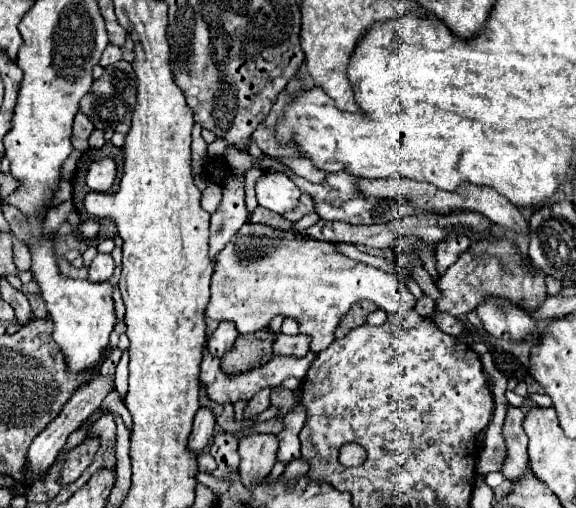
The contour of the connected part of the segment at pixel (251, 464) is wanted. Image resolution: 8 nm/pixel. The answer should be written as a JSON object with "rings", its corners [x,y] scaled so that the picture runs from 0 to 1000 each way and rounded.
{"rings":[[[441,854],[417,866],[417,949],[427,961],[448,957],[479,913],[483,866],[472,854]]]}

